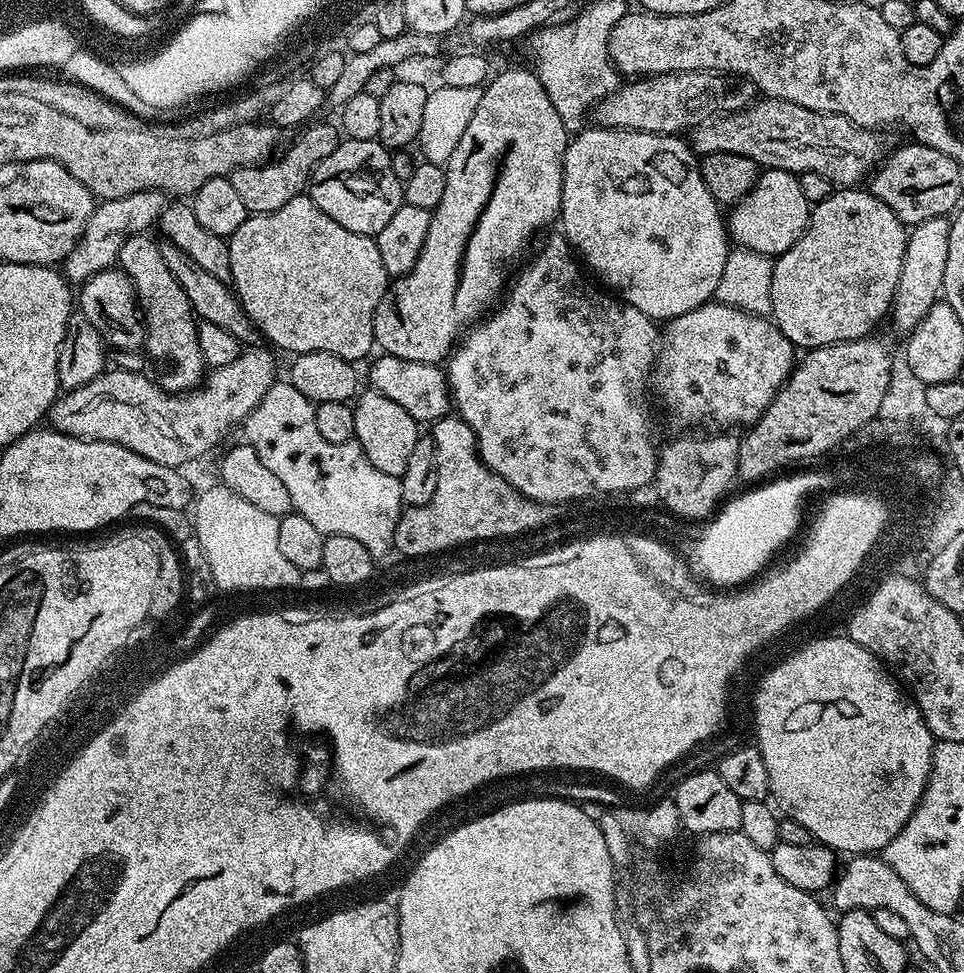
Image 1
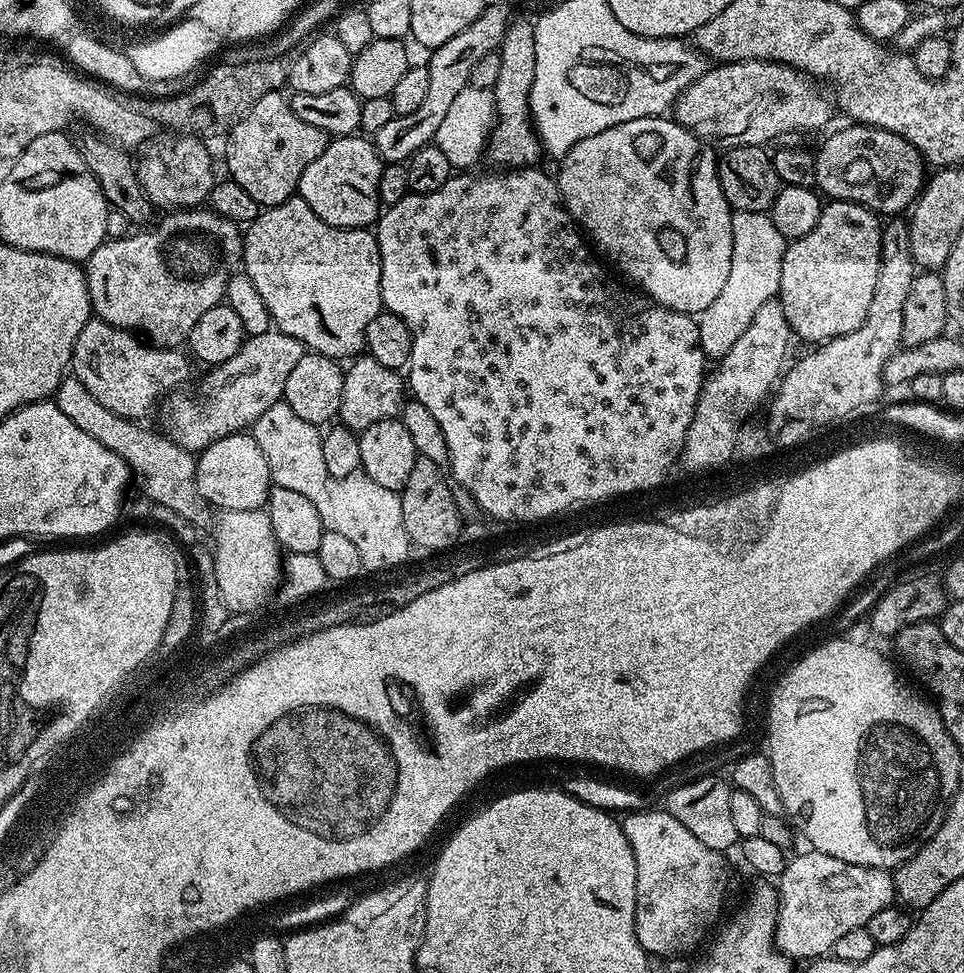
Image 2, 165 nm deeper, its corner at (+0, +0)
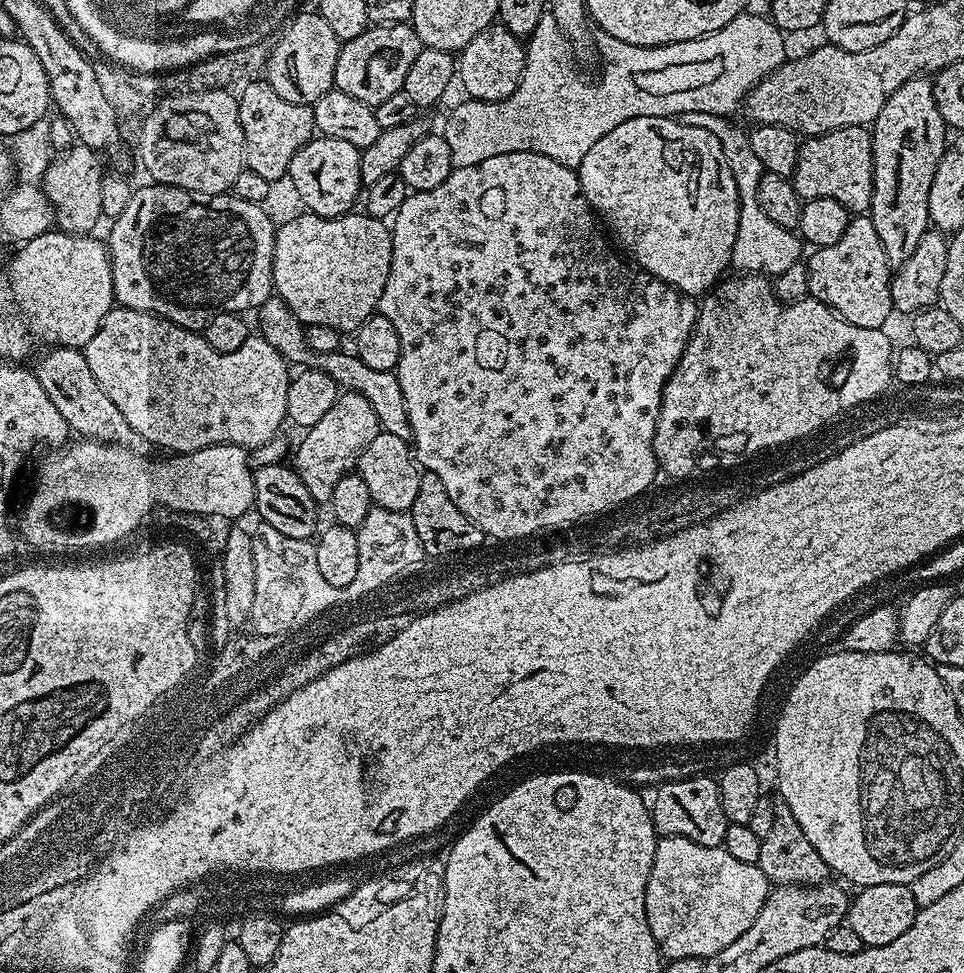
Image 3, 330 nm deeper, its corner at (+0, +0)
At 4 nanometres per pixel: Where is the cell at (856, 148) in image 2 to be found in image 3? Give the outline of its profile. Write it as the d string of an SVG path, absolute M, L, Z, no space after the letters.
M846 126L838 130L830 130L821 136L807 137L800 144L800 153L796 168L790 177L792 186L802 201L814 198L834 198L834 202L842 202L849 213L864 214L872 206L872 134L864 126Z

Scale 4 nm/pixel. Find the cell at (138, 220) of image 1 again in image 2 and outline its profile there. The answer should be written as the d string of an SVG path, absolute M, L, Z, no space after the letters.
M157 134L143 145L145 156L138 160L136 173L140 175L142 190L146 190L146 198L160 210L179 210L182 208L199 208L207 201L210 190L215 186L218 173L212 169L212 156L203 139L199 136L185 134Z

